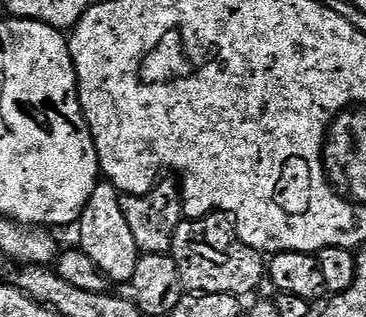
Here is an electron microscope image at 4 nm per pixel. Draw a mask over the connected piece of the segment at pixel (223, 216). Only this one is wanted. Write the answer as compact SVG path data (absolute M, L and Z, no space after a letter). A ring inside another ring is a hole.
M217 212L206 217L184 219L173 236L170 254L176 259L182 285L187 292L230 293L245 297L256 290L266 277L265 256L239 239L230 213Z

